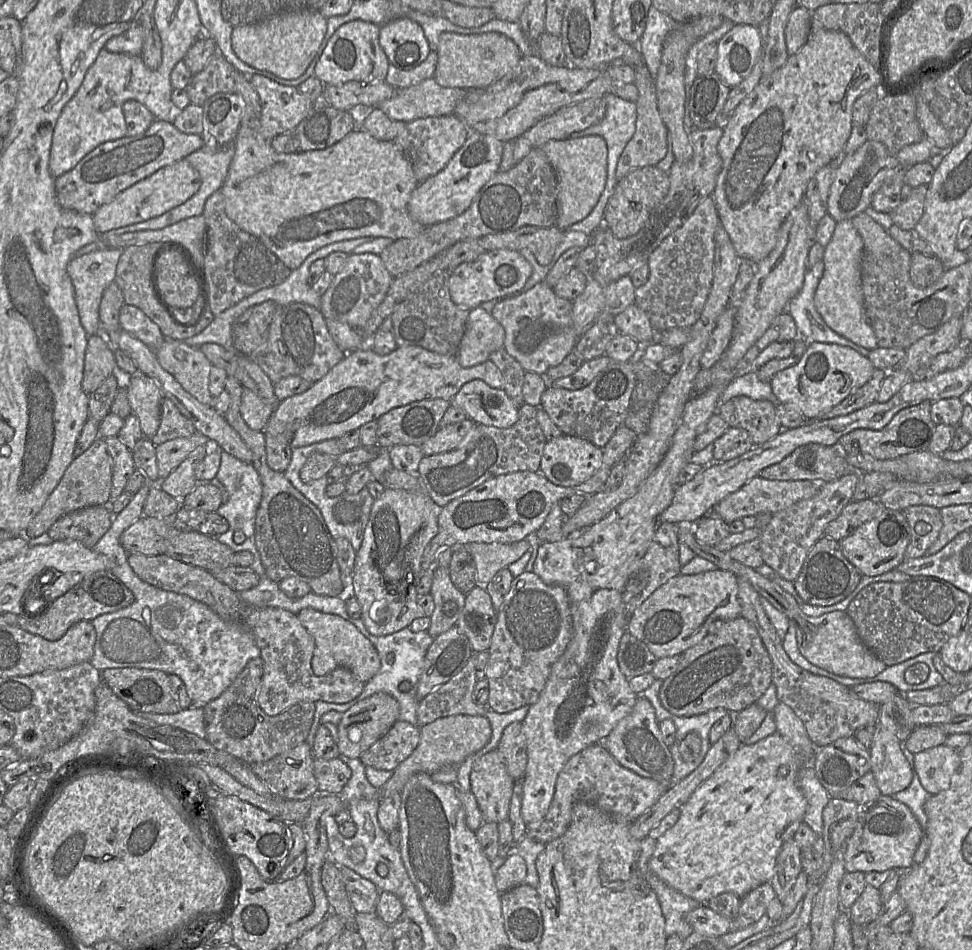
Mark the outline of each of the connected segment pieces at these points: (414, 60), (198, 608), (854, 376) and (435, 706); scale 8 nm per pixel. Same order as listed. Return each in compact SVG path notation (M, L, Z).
M408 17L381 26L379 43L389 62L403 70L417 67L433 51L422 27Z
M146 478L128 505L114 515L109 530L91 548L113 561L111 572L132 591L134 601L123 609L99 615L91 621L96 631L96 641L89 662L99 672L108 668L133 667L174 674L183 681L191 706L203 708L219 697L246 664L259 658L261 652L252 633L241 622L224 620L206 604L185 594L155 587L142 580L130 567L128 552L121 545L120 536L143 516L151 485Z
M810 342L800 361L771 380L778 404L797 407L806 420L814 420L829 411L866 384L875 370L872 362L852 348L838 344Z
M473 652L459 673L418 702L417 720L419 726L429 724L438 718L452 715L485 716L488 710L487 706L477 705L473 701L473 689L476 685L475 664L476 653Z

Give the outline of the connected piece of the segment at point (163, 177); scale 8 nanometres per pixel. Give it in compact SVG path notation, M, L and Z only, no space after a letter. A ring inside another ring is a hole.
M185 159L160 168L152 175L122 191L111 202L102 205L92 214L94 226L99 234L116 228L142 222L164 214L183 204L199 189L201 179L198 171Z

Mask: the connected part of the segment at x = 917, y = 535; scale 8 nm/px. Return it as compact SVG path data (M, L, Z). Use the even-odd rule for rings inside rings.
M916 505L903 510L908 524L909 543L904 553L905 559L918 558L937 539L942 528L940 509Z

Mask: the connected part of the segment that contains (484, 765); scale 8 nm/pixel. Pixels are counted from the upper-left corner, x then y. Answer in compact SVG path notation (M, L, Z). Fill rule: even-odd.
M497 749L485 753L474 762L470 787L485 821L498 824L509 819L514 785L515 781Z

